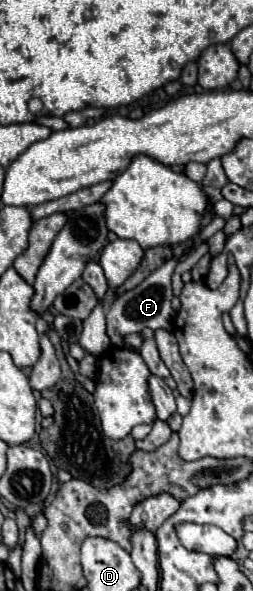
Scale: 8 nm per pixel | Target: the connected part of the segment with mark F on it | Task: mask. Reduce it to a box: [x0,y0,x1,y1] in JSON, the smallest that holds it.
[107,258,177,346]

